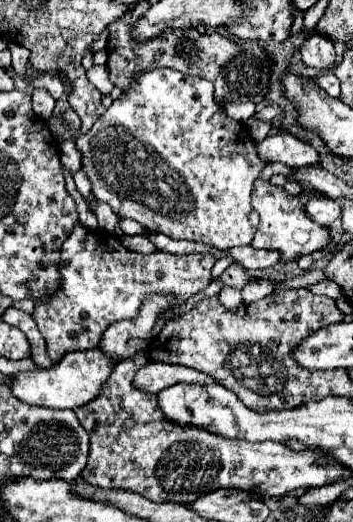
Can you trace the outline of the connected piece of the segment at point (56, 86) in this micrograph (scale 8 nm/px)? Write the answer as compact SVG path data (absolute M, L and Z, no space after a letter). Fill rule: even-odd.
M42 74L42 76L36 78L32 84L34 84L36 88L46 88L48 92L52 92L52 97L55 100L60 99L66 91L64 79L56 74Z

